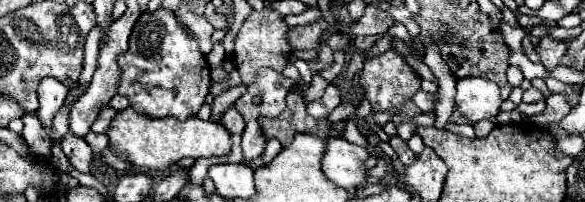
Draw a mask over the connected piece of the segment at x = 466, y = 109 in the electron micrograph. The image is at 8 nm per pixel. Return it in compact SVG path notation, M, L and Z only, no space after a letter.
M481 77L457 79L455 105L459 113L467 117L471 123L495 117L499 113L501 103L503 99L499 95L497 83Z

